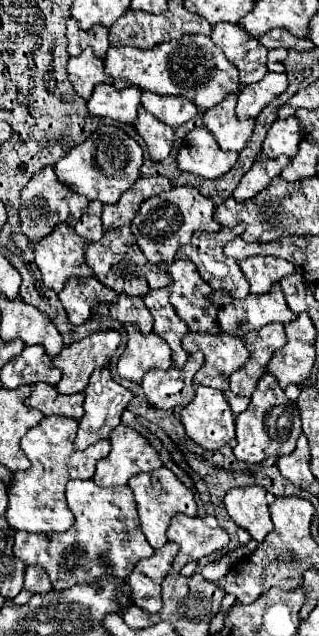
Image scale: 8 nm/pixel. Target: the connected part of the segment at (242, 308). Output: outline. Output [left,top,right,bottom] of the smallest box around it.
[217,284,297,338]

